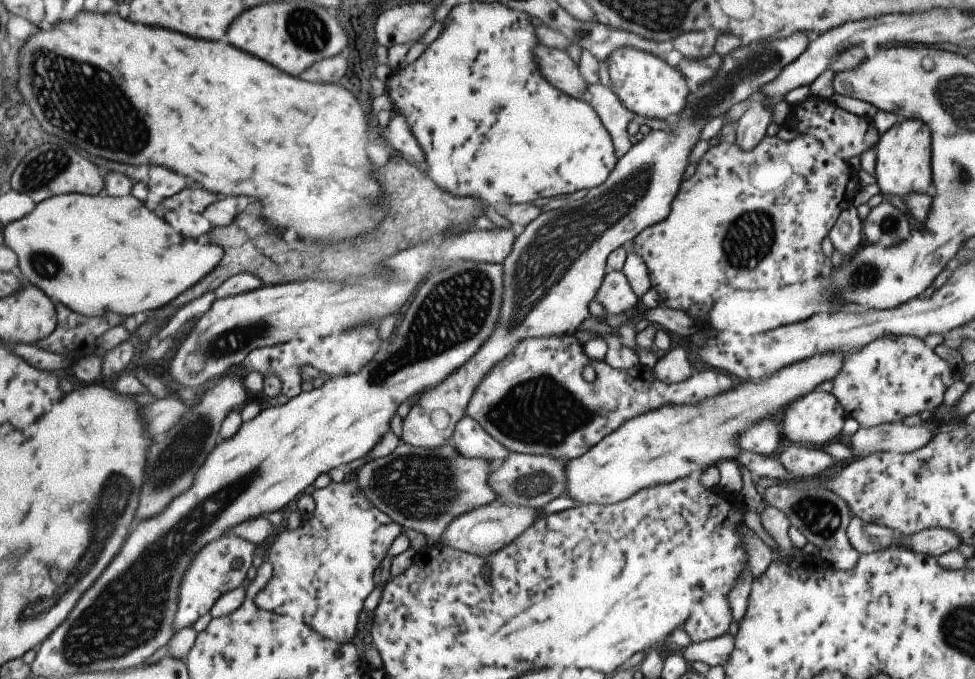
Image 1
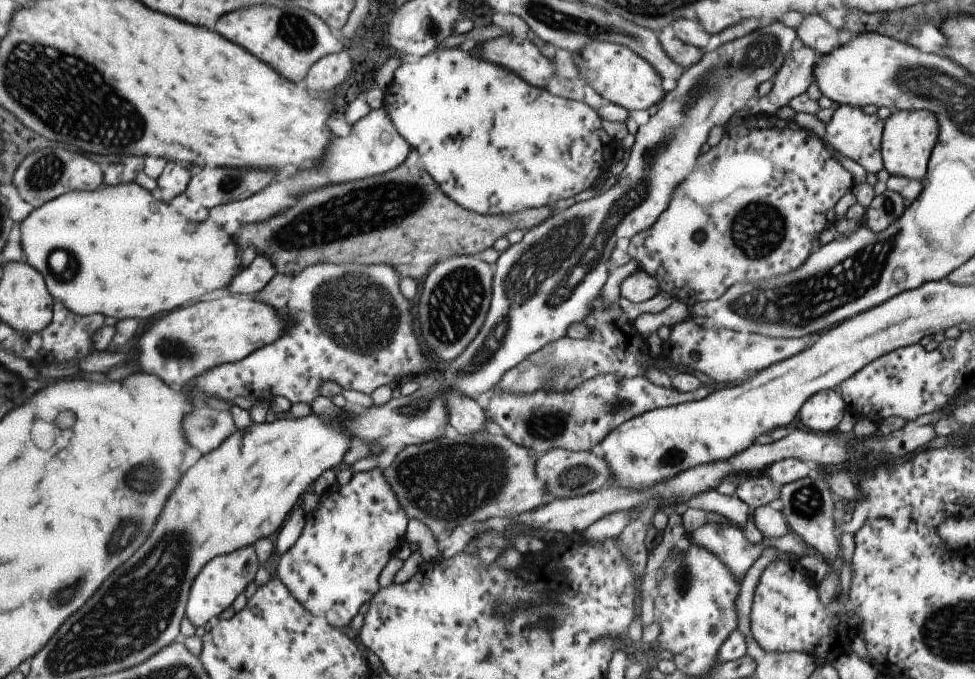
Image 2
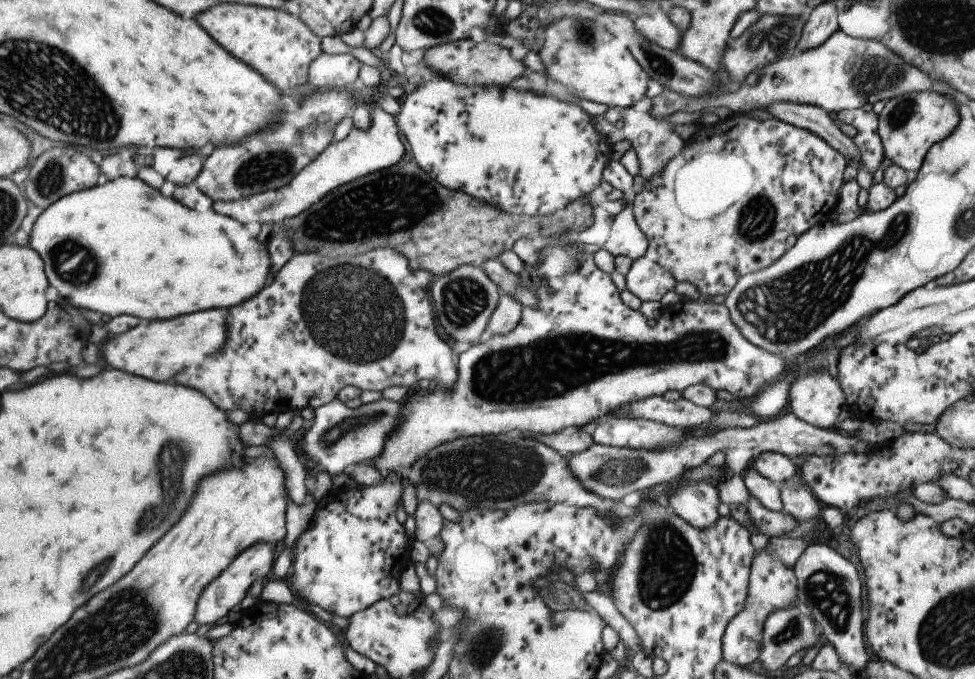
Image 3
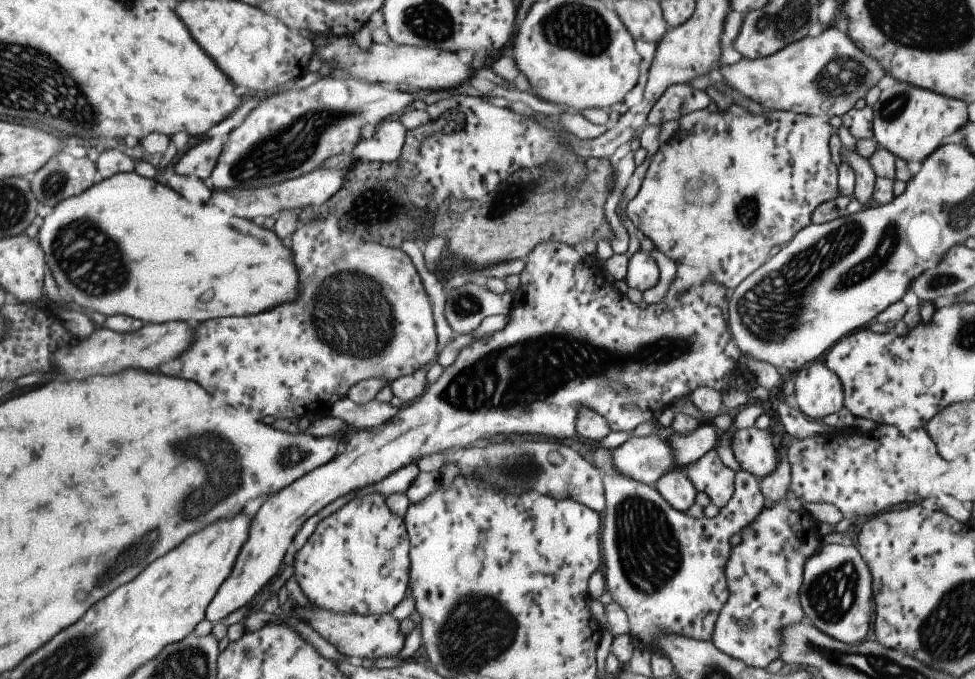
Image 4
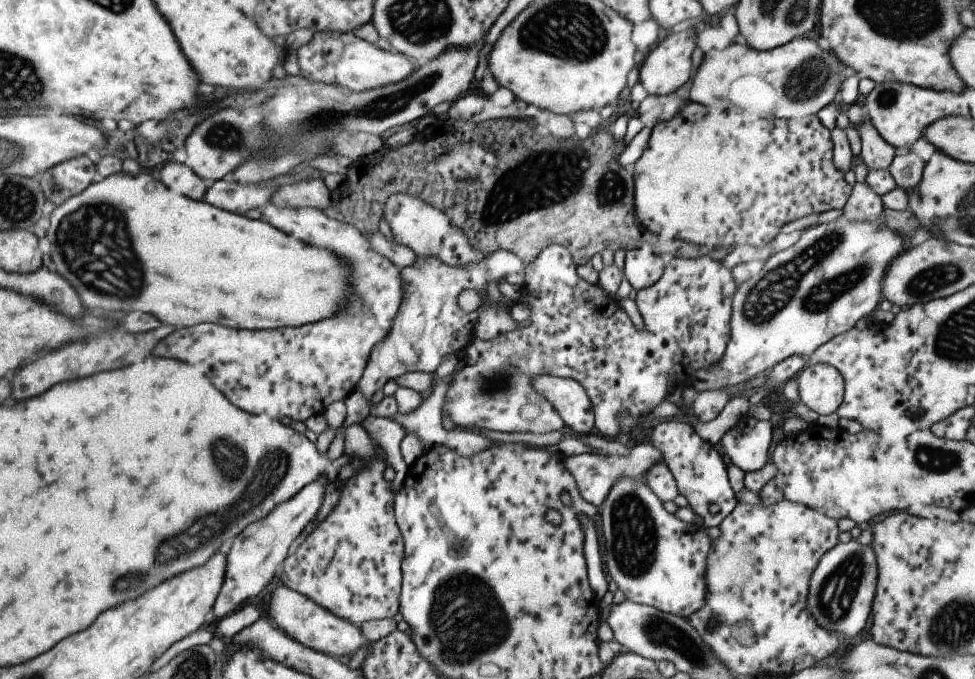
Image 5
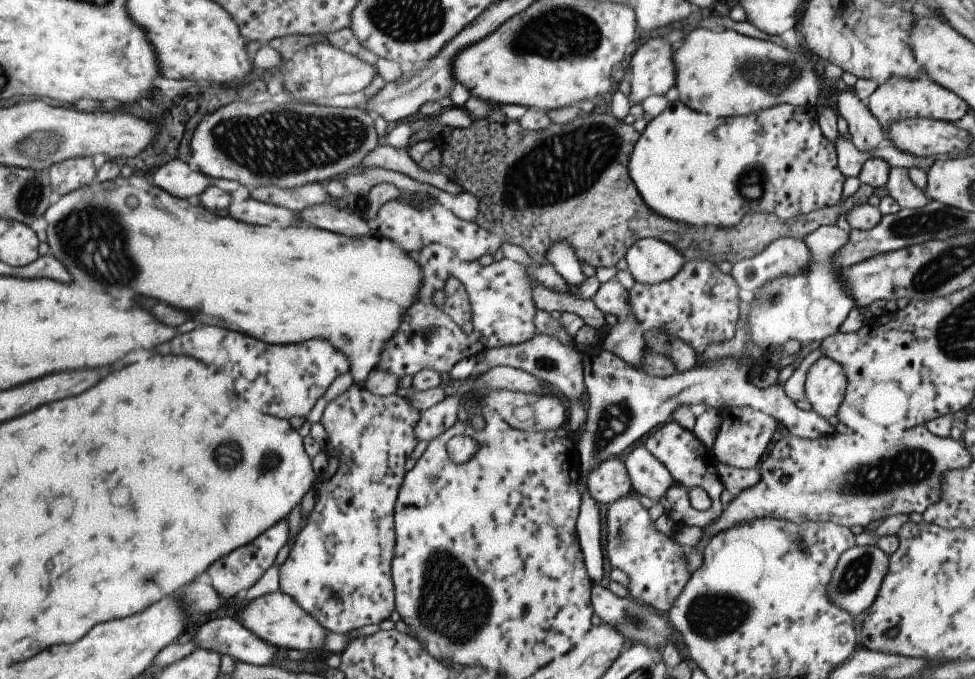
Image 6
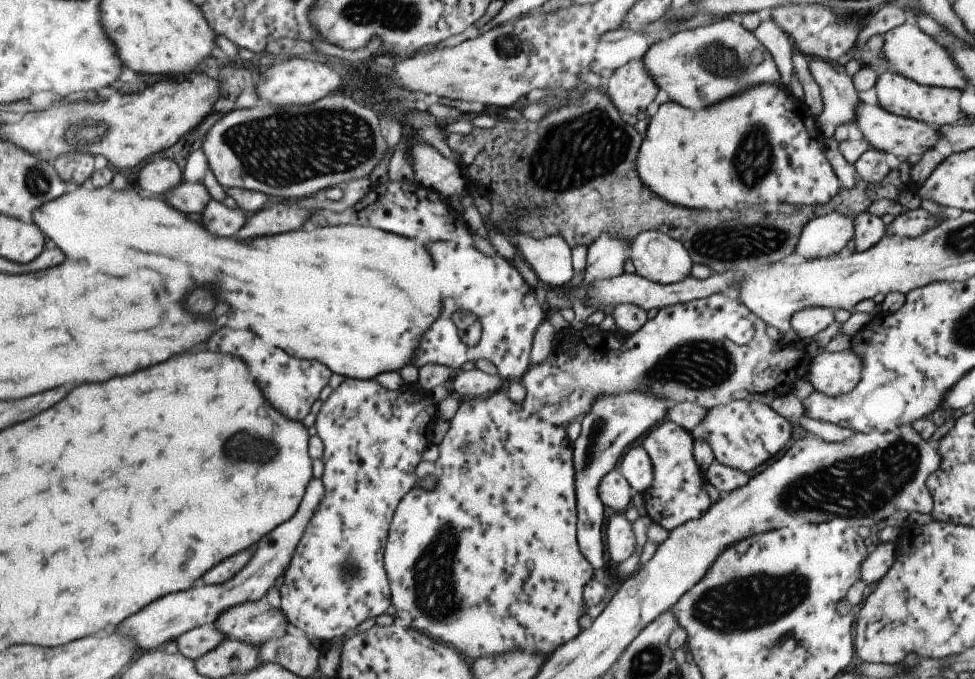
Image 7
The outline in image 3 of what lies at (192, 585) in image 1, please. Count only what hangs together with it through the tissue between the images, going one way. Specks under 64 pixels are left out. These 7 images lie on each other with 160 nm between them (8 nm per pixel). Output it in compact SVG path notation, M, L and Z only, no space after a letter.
M257 542L253 546L249 546L243 550L239 556L235 556L225 570L221 570L221 574L217 574L217 578L209 580L209 584L201 590L197 602L195 602L195 614L193 614L193 622L200 625L215 624L223 616L232 610L234 606L240 604L241 600L248 594L248 590L257 580L266 576L267 572L272 569L273 560L276 558L276 548L278 545L267 544L267 542Z

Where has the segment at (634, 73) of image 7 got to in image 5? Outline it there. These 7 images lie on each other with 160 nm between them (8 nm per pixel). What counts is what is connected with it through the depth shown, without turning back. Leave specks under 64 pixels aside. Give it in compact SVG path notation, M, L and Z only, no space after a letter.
M696 26L686 28L675 34L667 35L653 50L647 53L639 68L638 83L645 89L647 95L660 96L673 93L691 78L691 53L697 47Z

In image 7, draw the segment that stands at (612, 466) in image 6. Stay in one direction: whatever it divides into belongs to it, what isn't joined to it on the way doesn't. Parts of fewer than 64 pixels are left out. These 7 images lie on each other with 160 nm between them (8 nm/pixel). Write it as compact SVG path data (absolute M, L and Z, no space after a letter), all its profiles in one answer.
M610 470L597 487L598 497L605 506L609 506L615 513L622 513L632 500L633 490L624 476L617 470Z

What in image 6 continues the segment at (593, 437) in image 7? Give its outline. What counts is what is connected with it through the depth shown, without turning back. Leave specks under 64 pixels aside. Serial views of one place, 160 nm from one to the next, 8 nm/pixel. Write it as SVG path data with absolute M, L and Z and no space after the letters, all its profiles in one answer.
M536 310L534 328L539 334L560 340L563 346L571 347L580 354L582 381L588 398L586 421L582 424L583 432L576 441L579 461L579 474L576 488L580 494L580 505L576 518L576 535L583 557L584 567L593 584L603 578L603 552L601 552L601 534L599 528L599 509L586 489L586 475L605 459L618 457L635 440L649 434L657 424L665 423L678 406L705 406L709 409L730 410L733 407L751 406L735 404L749 394L751 375L745 366L741 366L731 355L719 356L710 363L675 373L668 376L652 376L624 363L613 353L598 347L591 354L584 354L567 333L567 330L552 318L550 313Z

